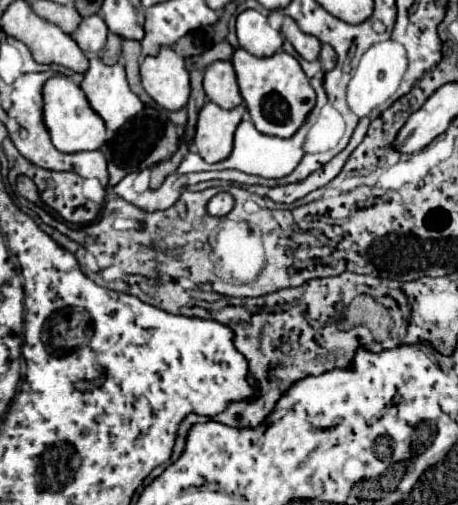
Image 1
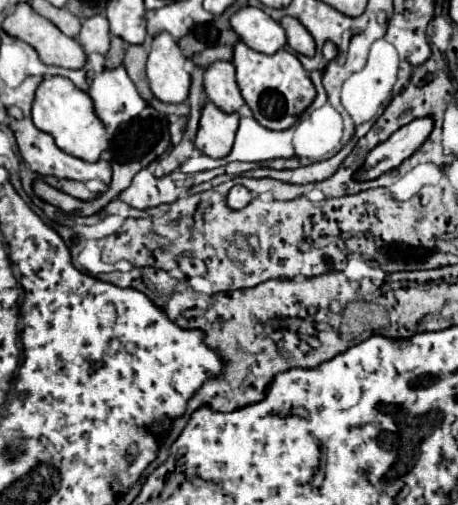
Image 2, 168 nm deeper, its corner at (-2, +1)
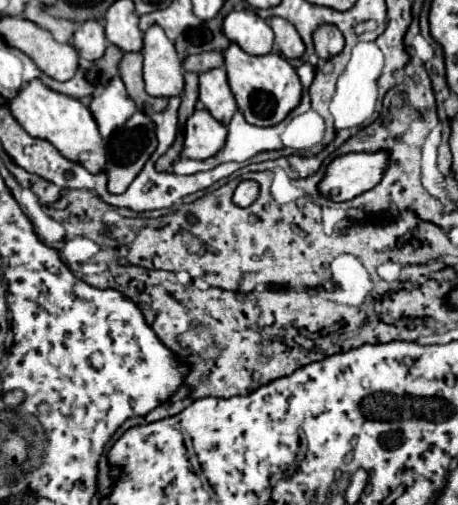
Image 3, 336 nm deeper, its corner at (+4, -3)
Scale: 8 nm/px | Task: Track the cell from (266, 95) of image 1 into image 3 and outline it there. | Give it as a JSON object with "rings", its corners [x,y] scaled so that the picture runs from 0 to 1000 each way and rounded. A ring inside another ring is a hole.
{"rings":[[[504,85],[491,101],[491,141],[500,156],[500,172],[513,188],[522,220],[548,248],[561,251],[592,251],[614,244],[657,200],[657,160],[644,137],[622,121],[622,113],[605,105],[583,109],[544,109],[522,89]]]}

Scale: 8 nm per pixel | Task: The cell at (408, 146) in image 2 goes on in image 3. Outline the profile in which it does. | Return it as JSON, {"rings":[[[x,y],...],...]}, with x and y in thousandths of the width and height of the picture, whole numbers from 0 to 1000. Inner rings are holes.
{"rings":[[[841,299],[731,311],[697,358],[692,378],[736,402],[766,398],[832,358],[845,319],[849,311]]]}

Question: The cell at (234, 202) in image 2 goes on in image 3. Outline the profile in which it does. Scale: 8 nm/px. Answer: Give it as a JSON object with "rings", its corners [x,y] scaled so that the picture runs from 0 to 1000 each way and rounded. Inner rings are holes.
{"rings":[[[526,358],[522,370],[513,374],[509,398],[522,410],[544,410],[561,390],[566,390],[566,362],[561,358]]]}

